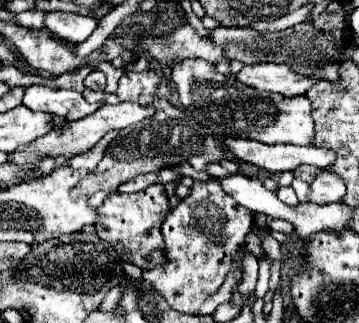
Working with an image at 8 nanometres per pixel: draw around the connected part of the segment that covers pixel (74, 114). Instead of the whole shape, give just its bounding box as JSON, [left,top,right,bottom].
[22,84,100,120]

